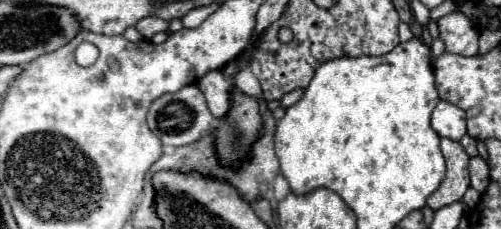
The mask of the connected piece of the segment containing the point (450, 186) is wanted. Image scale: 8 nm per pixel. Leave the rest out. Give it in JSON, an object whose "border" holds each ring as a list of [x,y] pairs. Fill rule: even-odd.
{"border":[[[441,138],[441,152],[447,160],[447,176],[441,186],[429,196],[427,206],[439,210],[463,198],[465,190],[469,188],[469,156],[465,154],[463,146],[455,140]]]}

